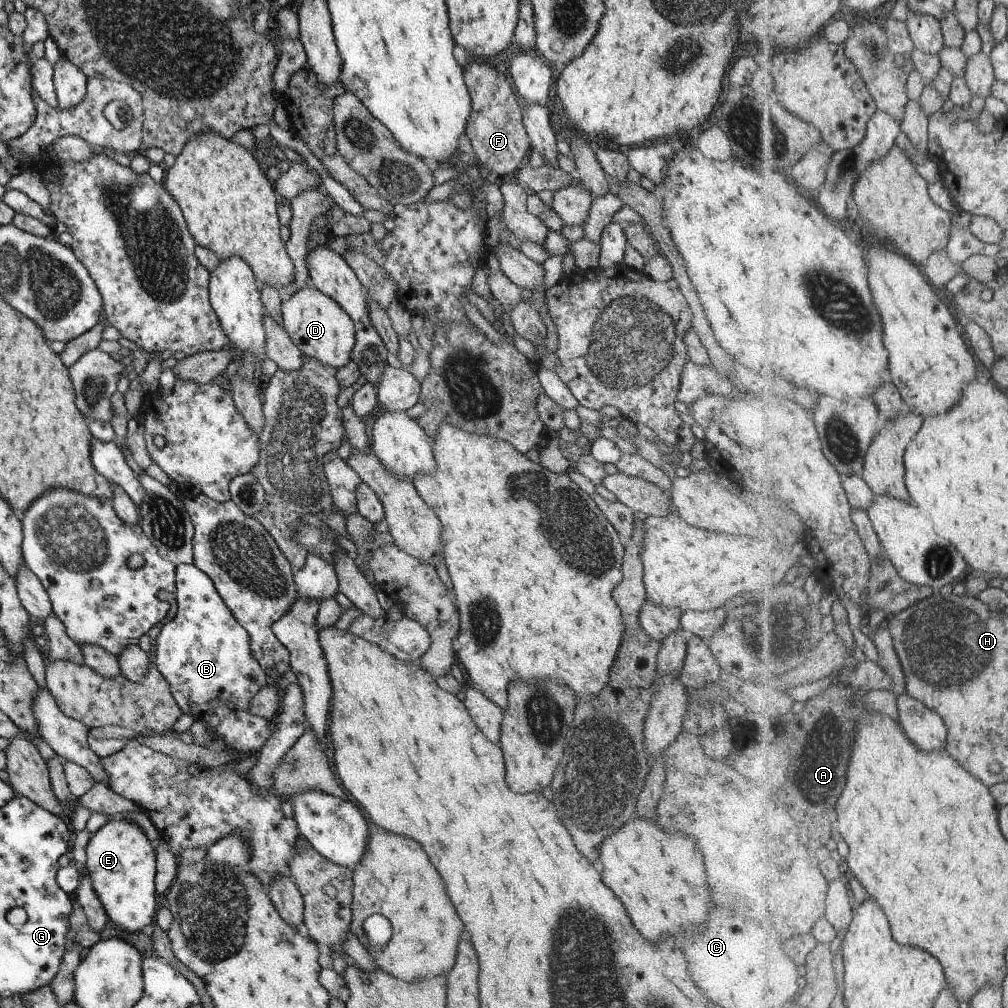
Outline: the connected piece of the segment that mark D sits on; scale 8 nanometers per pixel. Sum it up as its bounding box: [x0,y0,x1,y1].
[280,285,354,370]

